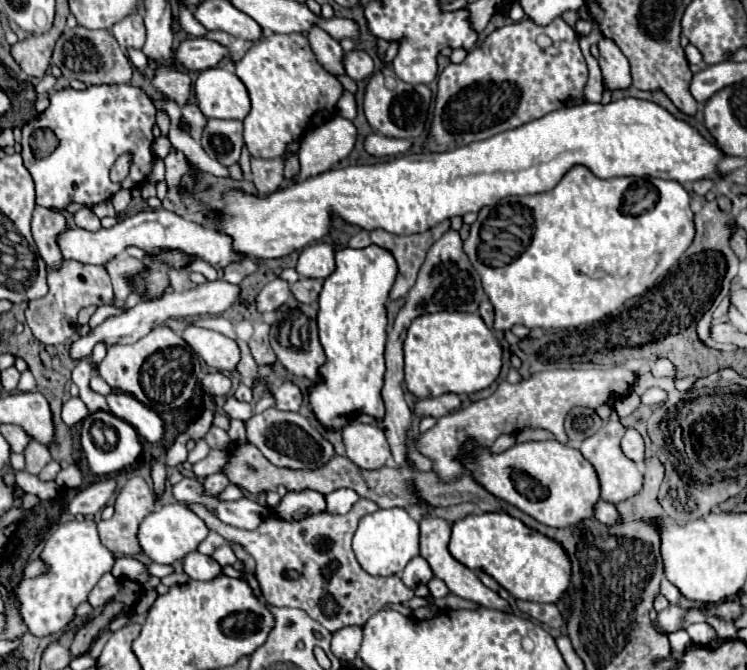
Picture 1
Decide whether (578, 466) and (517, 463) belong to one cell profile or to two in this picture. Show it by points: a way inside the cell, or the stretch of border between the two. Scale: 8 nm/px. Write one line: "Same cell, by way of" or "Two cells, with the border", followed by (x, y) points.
Same cell, by way of (547, 470)

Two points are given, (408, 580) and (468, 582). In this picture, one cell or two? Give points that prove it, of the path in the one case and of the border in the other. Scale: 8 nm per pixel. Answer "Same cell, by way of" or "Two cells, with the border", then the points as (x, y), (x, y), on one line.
Two cells, with the border (420, 555), (427, 561), (427, 564), (429, 564), (429, 566), (431, 567), (434, 577)

